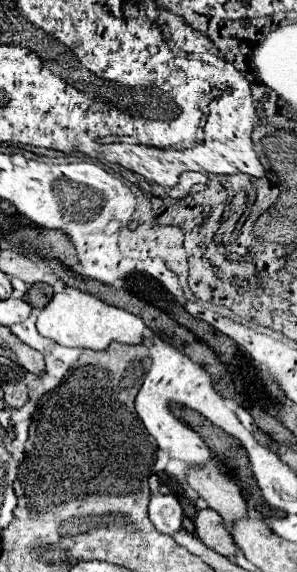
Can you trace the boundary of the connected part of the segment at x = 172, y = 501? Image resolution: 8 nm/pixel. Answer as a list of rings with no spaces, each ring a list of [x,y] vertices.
[[[151,494],[151,502],[149,502],[149,518],[155,524],[155,528],[163,534],[175,534],[181,530],[181,522],[183,522],[183,510],[179,500],[169,494]]]

